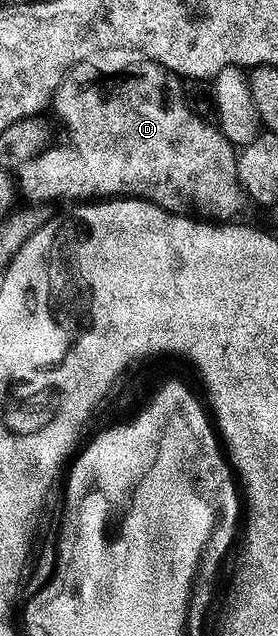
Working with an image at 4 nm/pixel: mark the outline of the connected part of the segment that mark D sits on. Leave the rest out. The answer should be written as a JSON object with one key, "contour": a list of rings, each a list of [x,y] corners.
{"contour":[[[138,60],[138,65],[129,65],[126,69],[118,71],[114,77],[109,77],[106,81],[92,81],[93,73],[89,69],[74,67],[69,70],[68,77],[61,81],[60,87],[53,94],[51,102],[51,113],[61,120],[61,125],[65,128],[65,133],[69,136],[69,145],[73,149],[68,149],[65,145],[53,145],[42,148],[38,157],[30,159],[26,165],[22,165],[19,170],[19,193],[26,197],[29,203],[50,203],[49,201],[69,201],[68,203],[85,203],[90,199],[140,199],[145,203],[152,203],[161,209],[166,209],[169,213],[179,213],[182,215],[192,215],[197,219],[208,219],[213,223],[229,223],[244,205],[247,205],[247,198],[242,190],[237,178],[237,153],[234,146],[230,145],[216,124],[205,122],[206,118],[202,114],[194,111],[185,102],[185,97],[181,94],[182,78],[172,73],[170,69],[165,69],[159,63]]]}

